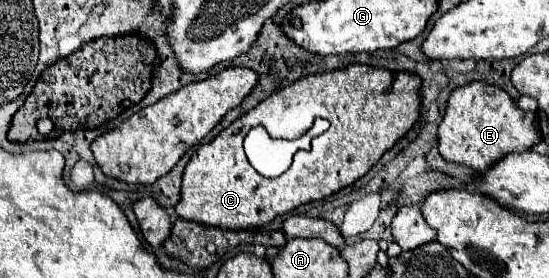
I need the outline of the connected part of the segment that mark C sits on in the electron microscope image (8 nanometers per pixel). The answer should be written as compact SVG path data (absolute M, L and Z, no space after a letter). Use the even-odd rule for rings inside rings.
M348 65L338 71L320 73L320 75L308 75L298 79L294 85L288 85L280 89L278 93L270 95L262 103L258 103L252 111L238 117L230 127L226 127L214 141L200 145L184 171L182 177L182 193L180 201L174 207L174 213L178 219L190 219L194 223L202 223L206 227L218 227L218 229L256 229L264 227L270 221L274 221L282 213L290 213L302 203L324 199L336 191L340 191L346 185L352 185L356 179L360 179L392 145L402 139L412 127L414 121L418 121L418 107L420 107L420 95L418 95L418 77L410 73L398 73L396 77L390 71L368 67L368 65ZM316 117L324 117L330 121L330 129L322 133L320 137L312 139L310 151L298 151L294 155L292 165L288 171L284 171L280 177L268 179L258 175L258 171L248 163L242 141L246 133L258 125L262 125L270 137L276 139L296 139L304 135Z

